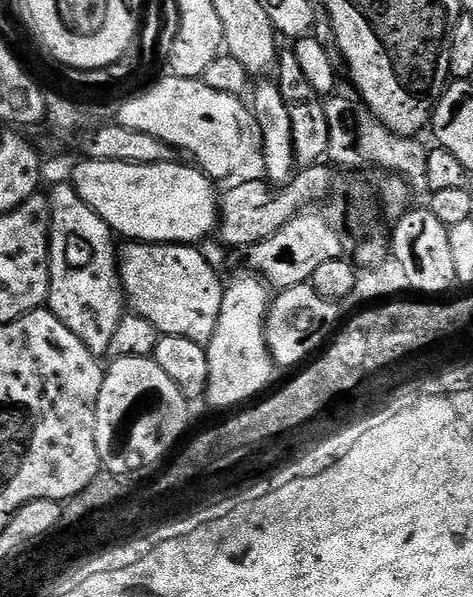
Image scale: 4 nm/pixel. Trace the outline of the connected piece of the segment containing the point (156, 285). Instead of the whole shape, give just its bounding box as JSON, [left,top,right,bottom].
[117,240,225,343]

